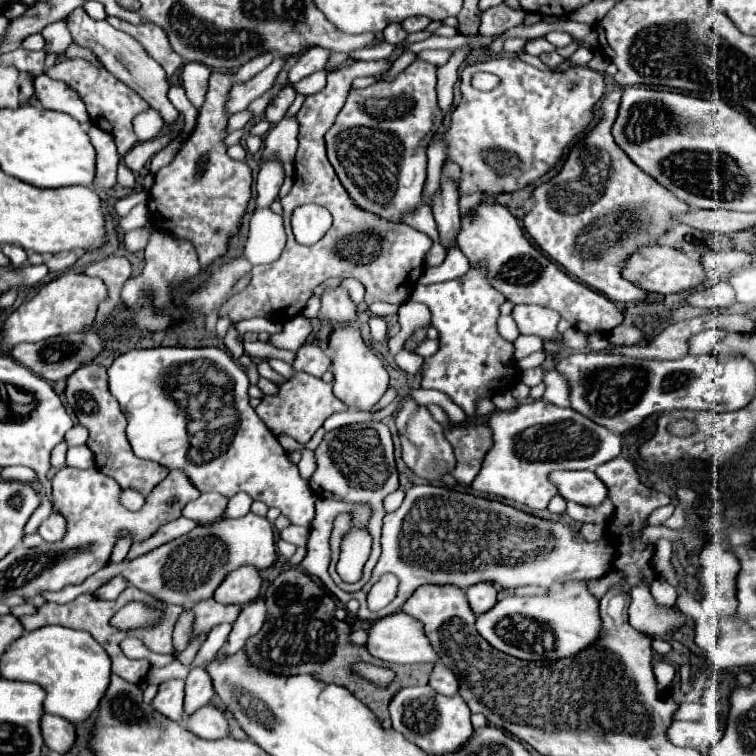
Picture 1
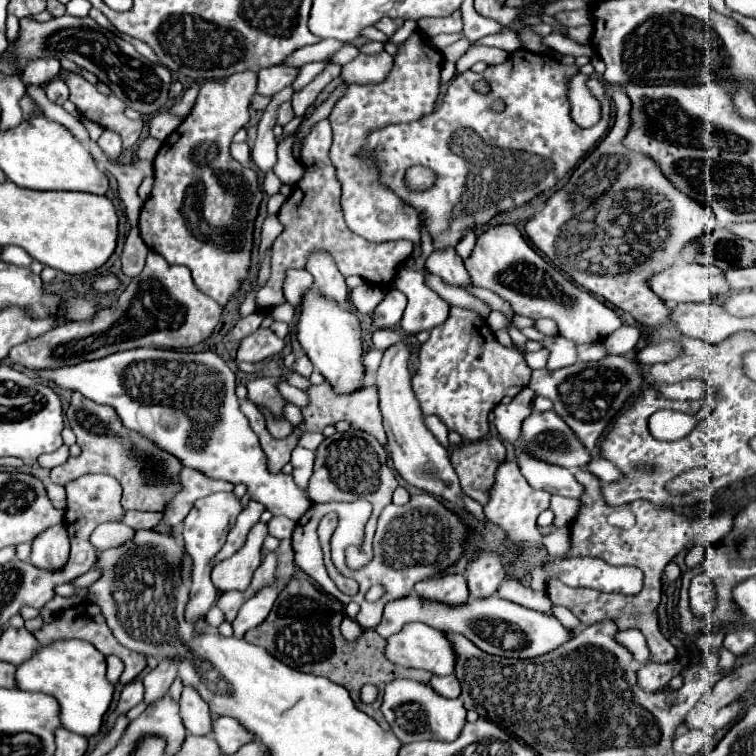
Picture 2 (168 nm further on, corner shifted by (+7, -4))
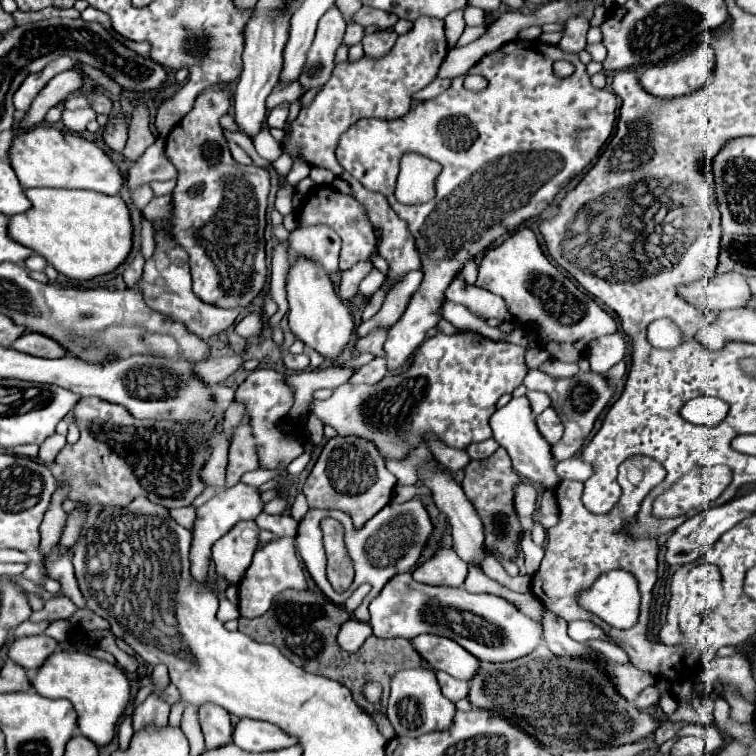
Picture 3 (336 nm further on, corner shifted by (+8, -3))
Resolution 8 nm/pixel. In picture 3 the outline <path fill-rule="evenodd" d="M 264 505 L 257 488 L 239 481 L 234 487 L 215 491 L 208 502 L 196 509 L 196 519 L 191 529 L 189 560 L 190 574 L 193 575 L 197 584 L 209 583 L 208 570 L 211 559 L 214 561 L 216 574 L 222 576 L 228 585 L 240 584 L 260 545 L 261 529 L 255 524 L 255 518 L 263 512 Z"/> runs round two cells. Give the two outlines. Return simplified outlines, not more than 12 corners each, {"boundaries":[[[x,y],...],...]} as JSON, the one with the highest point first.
{"boundaries":[[[239,481],[196,509],[190,574],[209,583],[213,545],[264,505]],[[255,521],[236,524],[213,545],[216,574],[237,586],[259,548]]]}

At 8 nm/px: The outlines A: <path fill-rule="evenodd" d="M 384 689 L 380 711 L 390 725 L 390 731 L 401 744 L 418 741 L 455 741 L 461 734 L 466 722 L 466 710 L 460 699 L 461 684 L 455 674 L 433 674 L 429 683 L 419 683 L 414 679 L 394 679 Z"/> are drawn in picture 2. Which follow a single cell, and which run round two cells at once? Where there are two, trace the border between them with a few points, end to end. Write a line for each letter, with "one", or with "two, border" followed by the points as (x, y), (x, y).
A: two, border (428, 684), (440, 695), (459, 698)

